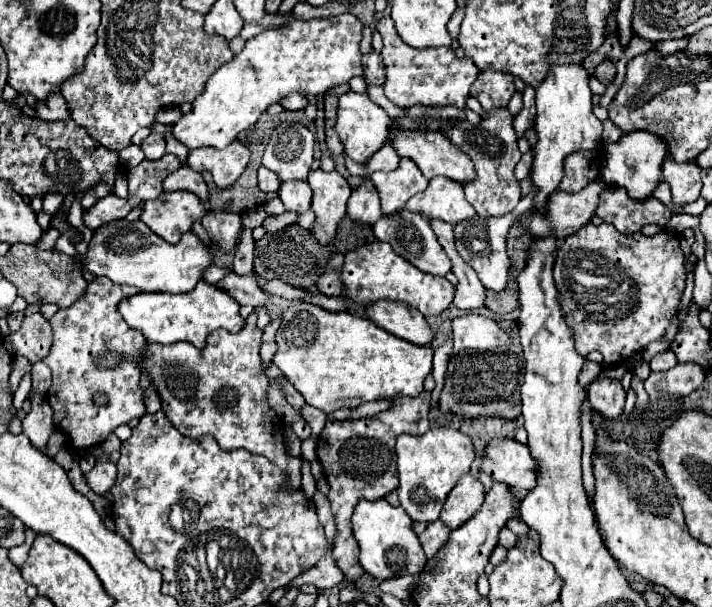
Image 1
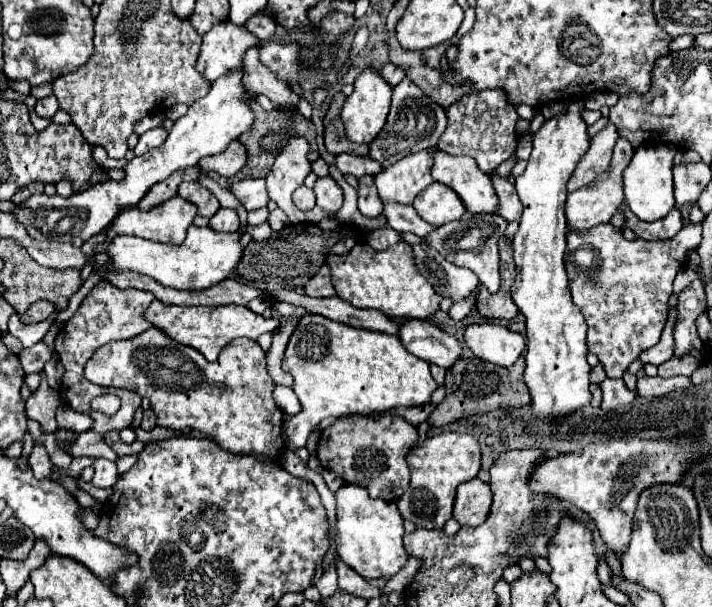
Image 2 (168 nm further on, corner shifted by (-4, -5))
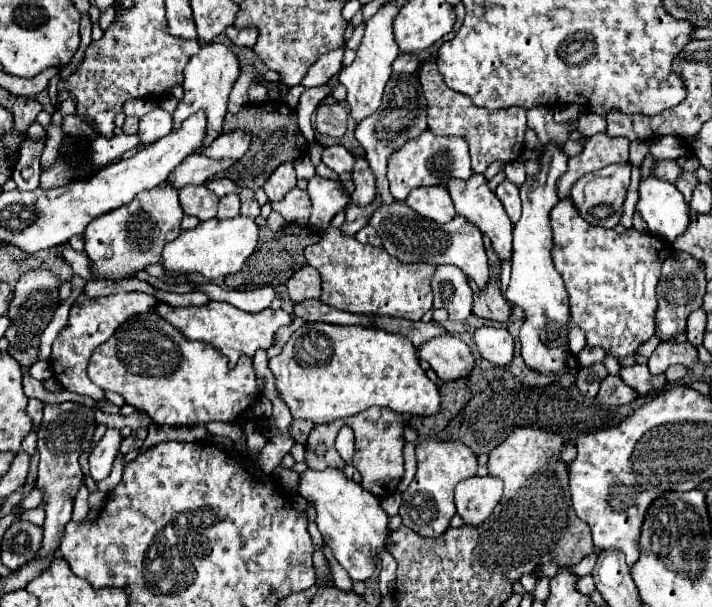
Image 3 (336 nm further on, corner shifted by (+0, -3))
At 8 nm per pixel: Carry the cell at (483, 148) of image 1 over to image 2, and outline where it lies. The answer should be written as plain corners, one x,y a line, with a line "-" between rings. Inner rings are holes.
491,176
491,180
493,180
495,192
499,196
499,214
507,222
519,220
521,218
521,200
515,192
515,186
507,178
501,178
501,176

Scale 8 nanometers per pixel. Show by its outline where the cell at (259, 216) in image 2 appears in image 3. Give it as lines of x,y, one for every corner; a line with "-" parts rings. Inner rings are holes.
293,188
283,200
271,202
271,208
279,212
286,222
293,224
308,224
309,212
311,212
311,200
307,190

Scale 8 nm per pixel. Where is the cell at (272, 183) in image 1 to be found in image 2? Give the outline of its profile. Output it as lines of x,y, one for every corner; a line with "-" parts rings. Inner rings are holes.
241,180
233,186
229,186
229,190
245,206
247,212
263,208
269,202
269,196
265,190
265,180

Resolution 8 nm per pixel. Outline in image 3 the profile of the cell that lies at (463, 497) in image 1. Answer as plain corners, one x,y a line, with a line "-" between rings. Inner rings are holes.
473,476
463,480
455,488
455,506
457,514
467,526
483,524
497,502
501,500
503,484
493,476

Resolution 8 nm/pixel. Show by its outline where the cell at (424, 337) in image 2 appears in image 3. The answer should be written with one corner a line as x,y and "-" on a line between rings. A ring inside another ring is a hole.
437,336
423,342
417,350
419,358
429,362
443,382
469,376
475,366
475,358
469,346
457,336

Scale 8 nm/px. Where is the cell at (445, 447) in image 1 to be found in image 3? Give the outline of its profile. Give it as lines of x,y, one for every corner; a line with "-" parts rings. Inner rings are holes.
421,440
417,444
417,472
409,488
403,492
399,516
403,524
421,536
439,536
455,514
453,488
457,482
477,474
477,456
461,444
461,440

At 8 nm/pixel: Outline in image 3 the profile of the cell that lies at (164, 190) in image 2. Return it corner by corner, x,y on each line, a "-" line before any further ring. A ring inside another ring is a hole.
193,154
185,158
185,164
179,164
179,168
169,174
167,184
175,188
183,188
185,184
205,184
211,176
223,172
231,164
233,162
229,160
213,160
203,154

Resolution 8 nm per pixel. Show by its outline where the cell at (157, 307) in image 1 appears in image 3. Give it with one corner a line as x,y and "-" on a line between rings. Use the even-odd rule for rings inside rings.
157,302
153,308
161,318
165,318
169,324
173,324
187,340
199,340
215,350
219,350
231,366
237,364
241,354
253,356
255,350
263,348
267,350
273,344
273,336
279,326
285,326
291,322
291,316
285,310
263,310
259,314
247,314
227,302
207,302
205,306
189,306
189,308
175,308
165,302

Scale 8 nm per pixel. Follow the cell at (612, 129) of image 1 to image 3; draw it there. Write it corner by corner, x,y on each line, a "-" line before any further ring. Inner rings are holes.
629,162
617,163
605,168
585,174
579,178
571,190
571,202
581,214
585,222
591,226
603,226
603,228
615,228
621,218
621,206
629,188
629,178
631,178
631,164

